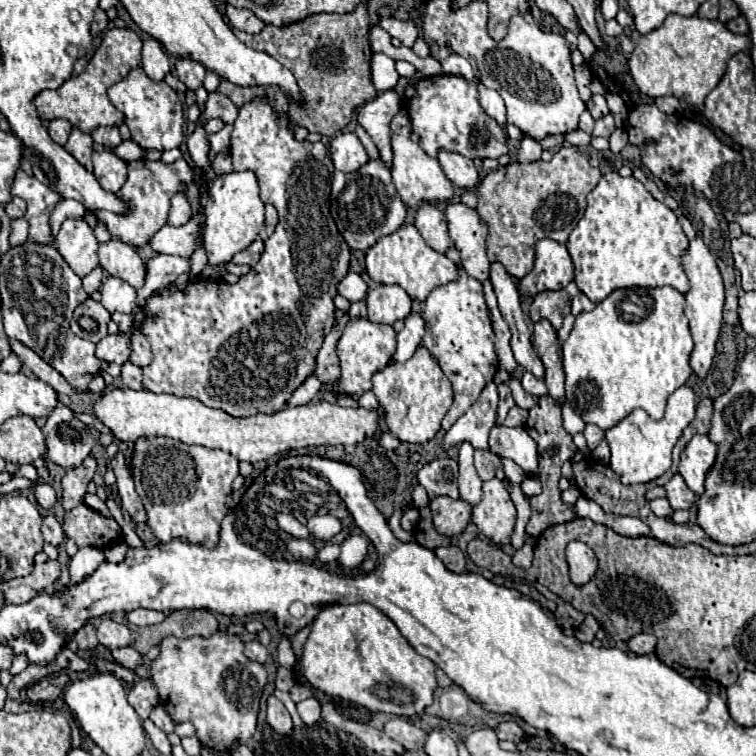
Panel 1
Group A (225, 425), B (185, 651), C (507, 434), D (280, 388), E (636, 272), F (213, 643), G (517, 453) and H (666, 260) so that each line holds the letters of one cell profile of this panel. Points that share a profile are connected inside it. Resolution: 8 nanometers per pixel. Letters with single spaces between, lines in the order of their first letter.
A
B F
C G
D
E H

